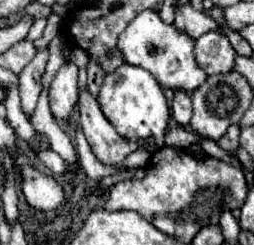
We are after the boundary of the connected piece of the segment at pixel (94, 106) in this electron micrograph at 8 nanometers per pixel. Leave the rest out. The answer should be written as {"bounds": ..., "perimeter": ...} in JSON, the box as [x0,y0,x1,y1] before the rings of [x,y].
{"bounds":[78,89,138,167],"perimeter":[[[78,89],[78,109],[80,109],[80,125],[92,147],[92,153],[104,165],[122,167],[122,159],[138,149],[138,143],[122,139],[110,121],[100,111],[98,101],[88,89]]]}

